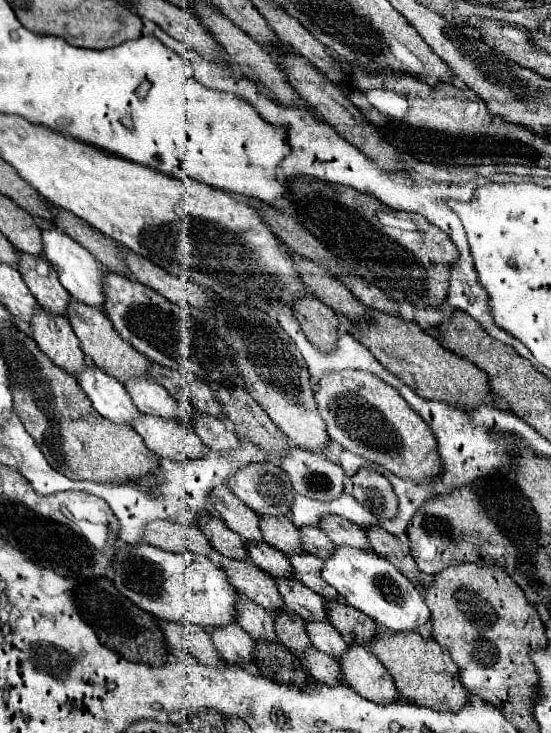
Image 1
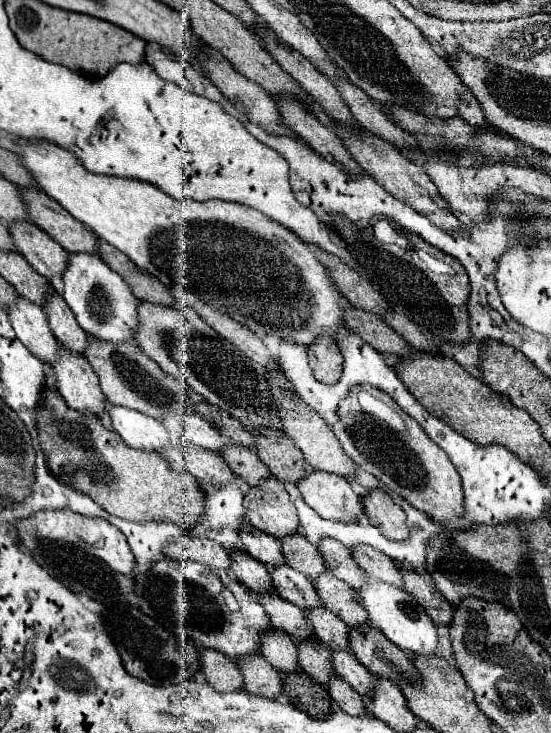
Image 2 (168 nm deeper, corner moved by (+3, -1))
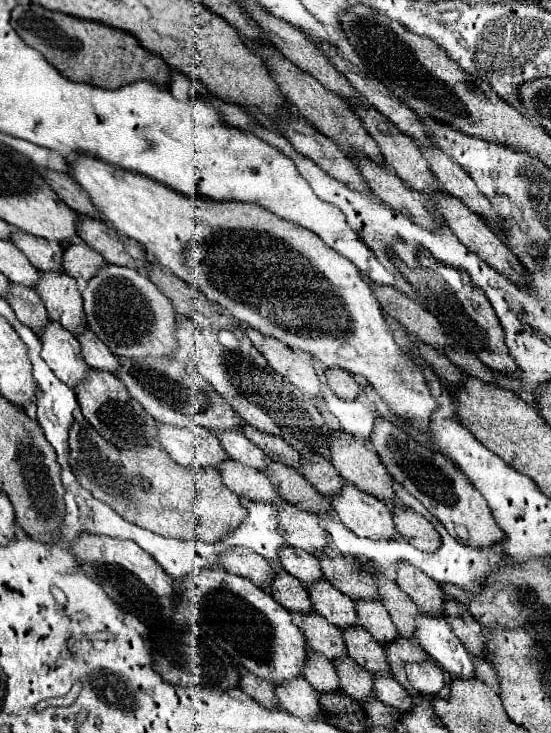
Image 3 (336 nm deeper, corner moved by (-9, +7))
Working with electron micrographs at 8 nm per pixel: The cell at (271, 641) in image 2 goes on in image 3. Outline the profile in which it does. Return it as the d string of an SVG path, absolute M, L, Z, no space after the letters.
M310 653L308 665L304 667L304 677L318 693L336 693L340 691L340 679L336 675L334 663L326 657Z

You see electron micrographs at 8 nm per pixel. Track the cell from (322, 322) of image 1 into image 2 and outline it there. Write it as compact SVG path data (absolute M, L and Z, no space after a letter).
M328 335L316 337L312 345L306 347L310 357L310 367L314 377L324 383L336 383L342 373L342 353L336 341Z

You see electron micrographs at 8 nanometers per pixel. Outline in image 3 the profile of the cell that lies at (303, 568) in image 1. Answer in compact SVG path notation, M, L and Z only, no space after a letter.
M356 601L358 609L358 623L382 645L388 645L388 641L398 639L398 629L392 623L386 607L380 601Z

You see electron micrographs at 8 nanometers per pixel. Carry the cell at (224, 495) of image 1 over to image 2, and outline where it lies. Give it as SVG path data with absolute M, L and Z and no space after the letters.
M258 529L244 533L240 531L240 541L244 543L244 549L258 561L262 561L264 565L282 565L284 557L282 557L282 547L278 543L276 537L268 535L268 533L260 533Z

